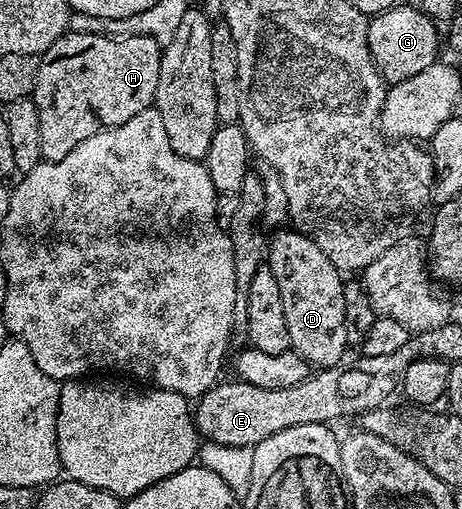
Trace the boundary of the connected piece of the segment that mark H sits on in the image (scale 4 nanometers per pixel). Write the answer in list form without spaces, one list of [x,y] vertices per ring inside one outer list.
[[[69,32],[59,38],[42,56],[38,80],[31,96],[38,108],[38,120],[42,124],[43,161],[62,160],[62,156],[66,156],[66,152],[74,152],[74,148],[78,148],[82,140],[109,126],[122,124],[130,120],[130,116],[138,116],[138,112],[149,109],[155,103],[158,92],[161,53],[161,43],[146,35],[108,37],[107,34]]]

